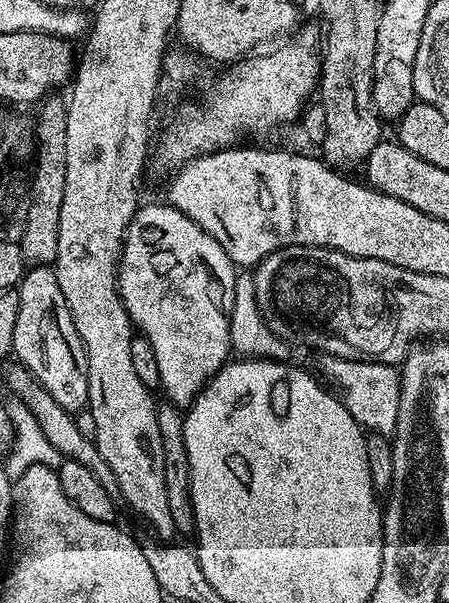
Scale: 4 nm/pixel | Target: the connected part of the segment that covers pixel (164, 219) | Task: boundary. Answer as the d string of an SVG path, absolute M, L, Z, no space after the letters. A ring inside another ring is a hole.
M167 202L152 203L149 207L141 206L134 213L130 225L124 231L124 247L120 250L120 261L118 264L118 290L120 300L124 303L126 313L132 319L133 328L146 340L150 341L150 349L154 349L154 361L158 361L158 373L160 374L159 390L164 391L163 398L177 407L187 408L195 399L196 394L203 391L205 385L229 362L232 342L230 341L230 316L234 305L234 293L236 292L237 268L230 261L226 249L206 233L206 229L199 227L186 213L182 213L176 207L169 207Z

